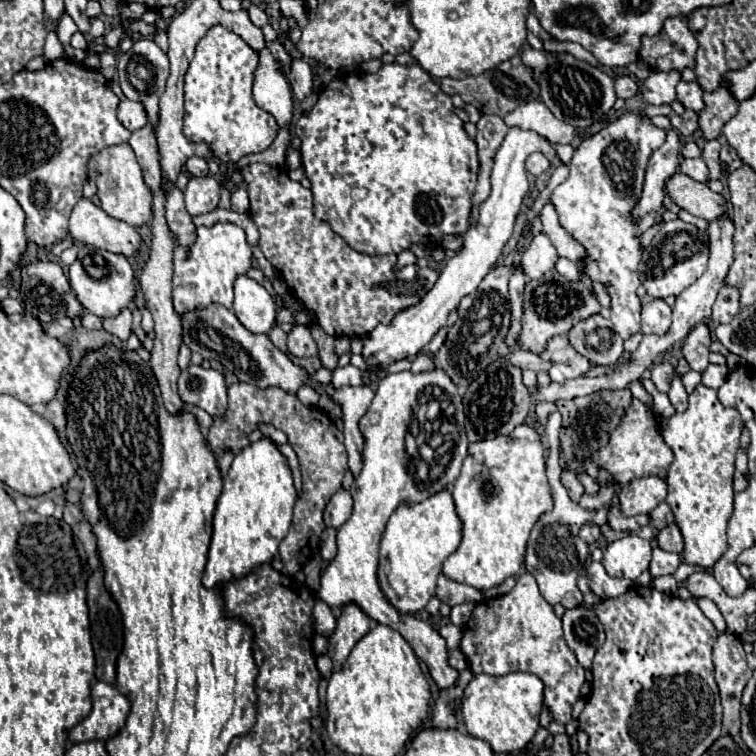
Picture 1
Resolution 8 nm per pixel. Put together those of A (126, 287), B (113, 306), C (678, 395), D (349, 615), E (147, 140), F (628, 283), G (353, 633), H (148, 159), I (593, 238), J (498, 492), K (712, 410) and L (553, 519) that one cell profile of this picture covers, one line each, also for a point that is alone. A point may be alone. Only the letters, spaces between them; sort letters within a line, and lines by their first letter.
A B
C
D G
E H
F I
J
K
L

